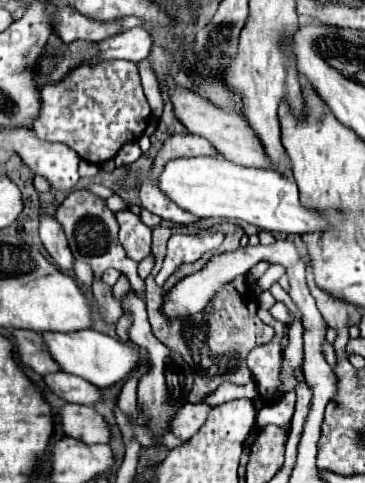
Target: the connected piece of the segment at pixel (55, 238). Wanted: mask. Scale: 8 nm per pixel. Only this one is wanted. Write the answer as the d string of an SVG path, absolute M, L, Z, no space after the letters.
M41 217L39 237L43 241L43 247L47 249L47 253L55 261L55 265L65 273L73 273L73 261L75 261L73 253L67 245L61 225L53 217Z

